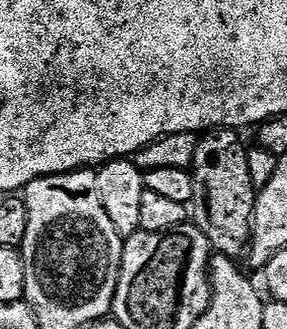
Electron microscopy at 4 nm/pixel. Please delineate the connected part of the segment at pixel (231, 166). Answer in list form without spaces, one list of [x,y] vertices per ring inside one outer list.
[[[212,129],[202,136],[197,145],[197,153],[190,165],[193,177],[193,197],[189,207],[193,212],[195,226],[209,237],[212,248],[218,254],[227,255],[229,258],[239,261],[244,258],[251,242],[251,218],[255,212],[255,196],[257,188],[253,185],[253,177],[249,177],[249,157],[247,156],[248,144],[243,144],[243,139],[235,129]]]

